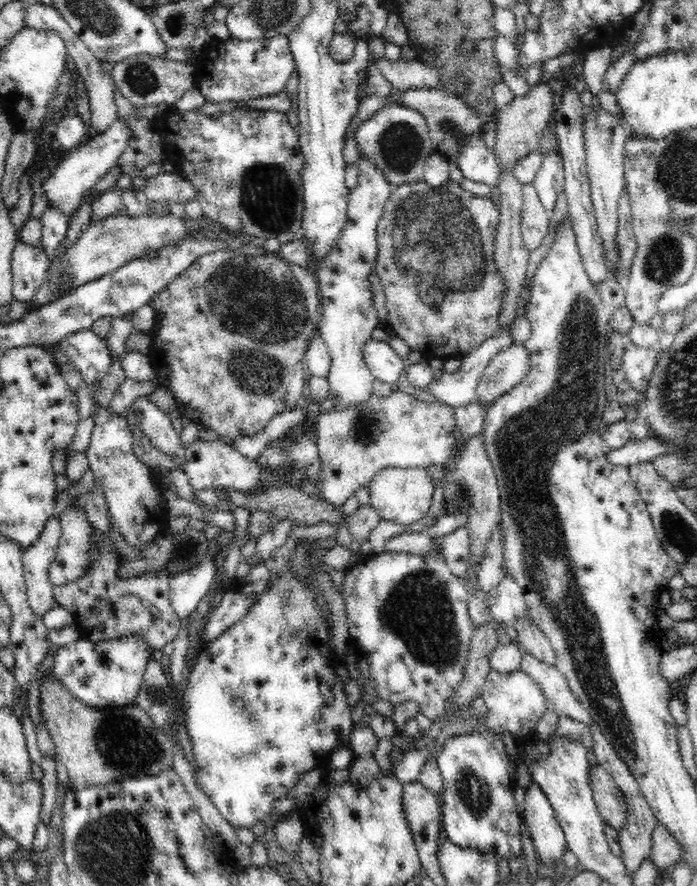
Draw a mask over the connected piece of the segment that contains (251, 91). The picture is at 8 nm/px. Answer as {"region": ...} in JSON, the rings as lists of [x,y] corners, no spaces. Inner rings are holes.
{"region":[[[288,35],[262,40],[238,40],[230,36],[226,40],[212,41],[198,53],[194,65],[196,87],[208,102],[214,104],[274,96],[286,88],[295,69]]]}

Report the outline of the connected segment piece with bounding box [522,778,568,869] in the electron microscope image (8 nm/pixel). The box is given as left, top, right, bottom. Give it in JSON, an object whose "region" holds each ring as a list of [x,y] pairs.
{"region":[[[534,778],[525,792],[524,808],[522,816],[526,818],[533,846],[539,854],[538,859],[541,858],[544,865],[554,869],[562,863],[568,844],[552,803]]]}

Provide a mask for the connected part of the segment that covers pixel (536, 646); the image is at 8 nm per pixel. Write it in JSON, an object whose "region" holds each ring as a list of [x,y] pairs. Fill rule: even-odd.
{"region":[[[530,618],[518,620],[513,625],[517,630],[517,637],[522,647],[527,650],[536,660],[555,666],[556,653],[552,648],[550,639]]]}

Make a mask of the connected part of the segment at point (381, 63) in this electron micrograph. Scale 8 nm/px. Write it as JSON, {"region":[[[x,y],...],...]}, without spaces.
{"region":[[[370,56],[370,65],[376,66],[382,76],[400,91],[410,89],[431,89],[440,86],[440,71],[433,64],[425,64],[417,59],[389,62],[384,56],[374,60]]]}

